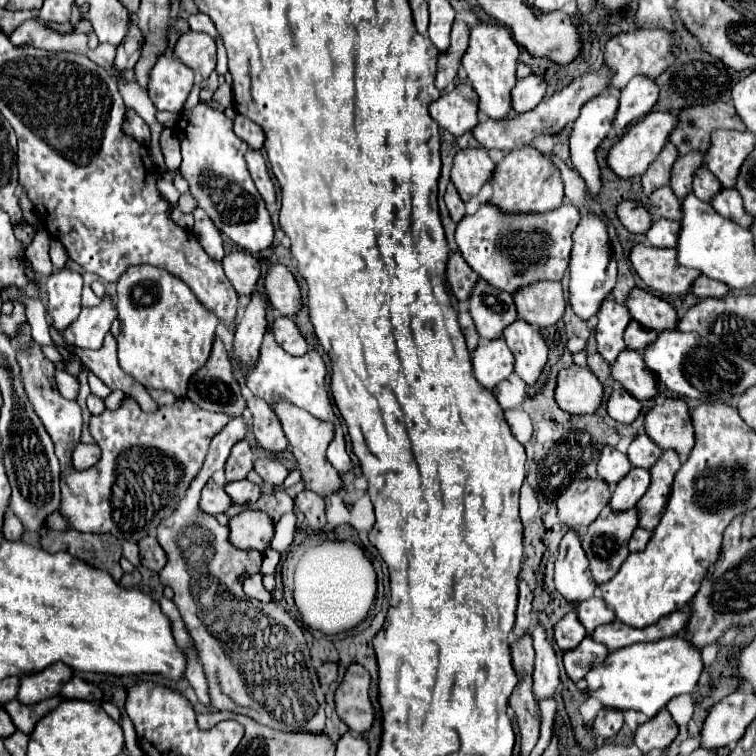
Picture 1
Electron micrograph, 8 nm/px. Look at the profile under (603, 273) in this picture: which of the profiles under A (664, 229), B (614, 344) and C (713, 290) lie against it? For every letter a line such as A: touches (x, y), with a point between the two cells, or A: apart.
A: apart
B: touches (600, 305)
C: apart

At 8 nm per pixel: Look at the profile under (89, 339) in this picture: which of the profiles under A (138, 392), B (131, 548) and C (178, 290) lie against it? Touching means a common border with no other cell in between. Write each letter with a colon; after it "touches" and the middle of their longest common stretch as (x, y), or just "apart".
A: touches (93, 349)
B: apart
C: touches (116, 309)

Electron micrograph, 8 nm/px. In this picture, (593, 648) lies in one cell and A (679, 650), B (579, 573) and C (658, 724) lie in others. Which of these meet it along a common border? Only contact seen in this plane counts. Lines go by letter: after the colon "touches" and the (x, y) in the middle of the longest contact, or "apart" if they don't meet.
A: touches (595, 664)
B: apart
C: apart

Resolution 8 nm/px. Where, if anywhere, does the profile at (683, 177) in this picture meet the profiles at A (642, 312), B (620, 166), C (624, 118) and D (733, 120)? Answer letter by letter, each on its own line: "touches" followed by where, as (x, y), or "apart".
A: apart
B: apart
C: apart
D: touches (691, 152)

